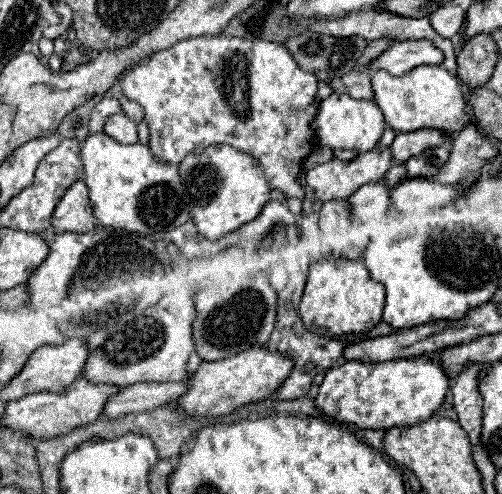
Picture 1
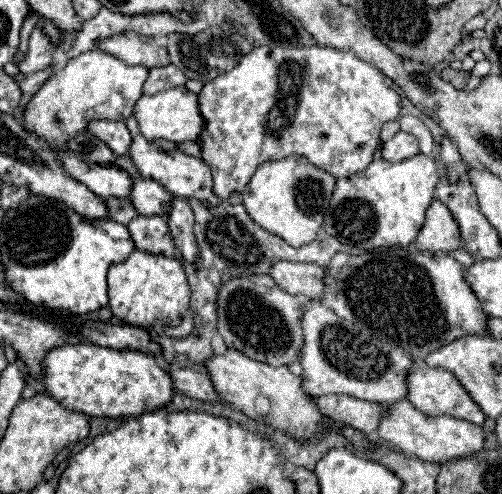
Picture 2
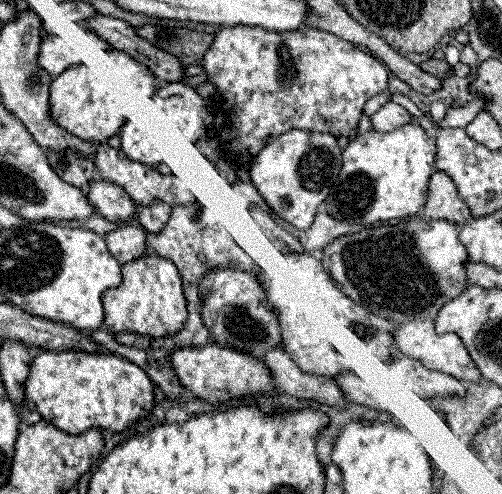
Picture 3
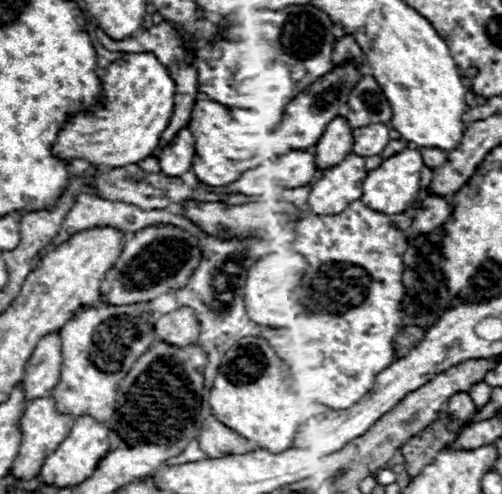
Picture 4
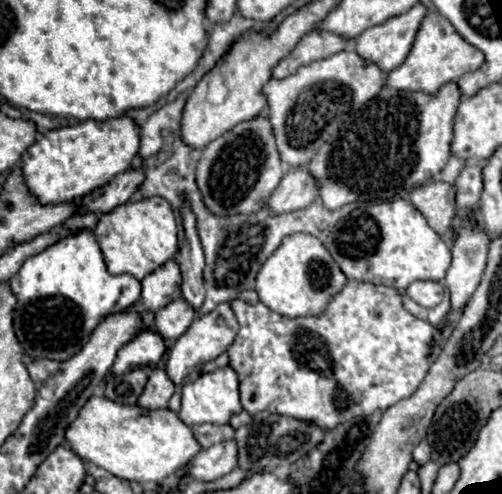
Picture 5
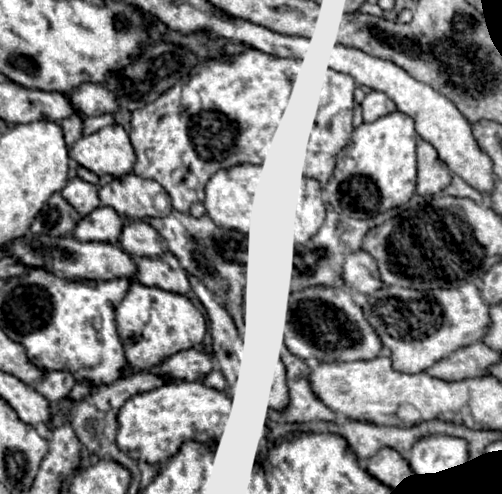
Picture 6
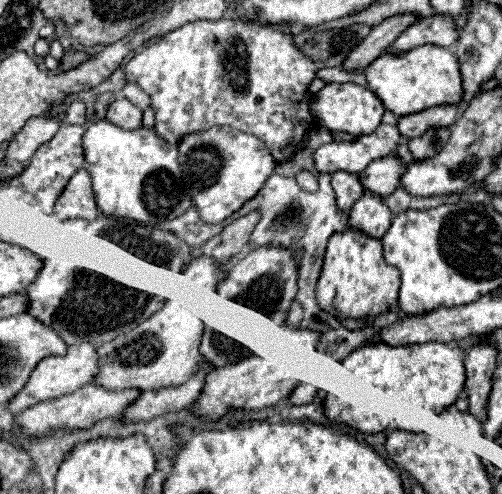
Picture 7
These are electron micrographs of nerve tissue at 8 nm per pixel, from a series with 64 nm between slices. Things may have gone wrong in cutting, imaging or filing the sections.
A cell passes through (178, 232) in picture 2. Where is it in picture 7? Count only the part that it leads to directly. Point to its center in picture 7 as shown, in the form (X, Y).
(346, 186)

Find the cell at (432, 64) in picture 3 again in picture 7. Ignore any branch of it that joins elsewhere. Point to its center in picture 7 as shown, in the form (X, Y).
(72, 59)

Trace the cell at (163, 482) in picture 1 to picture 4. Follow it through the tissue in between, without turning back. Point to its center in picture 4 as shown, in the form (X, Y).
(4, 233)

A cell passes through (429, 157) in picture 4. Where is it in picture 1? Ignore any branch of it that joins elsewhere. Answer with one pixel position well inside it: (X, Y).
(356, 83)

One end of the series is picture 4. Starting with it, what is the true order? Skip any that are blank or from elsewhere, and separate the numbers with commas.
4, 6, 5, 2, 1, 7, 3

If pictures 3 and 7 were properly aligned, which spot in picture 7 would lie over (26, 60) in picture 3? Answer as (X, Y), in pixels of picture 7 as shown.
(480, 33)

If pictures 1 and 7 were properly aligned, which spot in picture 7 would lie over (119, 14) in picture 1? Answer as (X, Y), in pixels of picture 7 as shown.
(120, 2)

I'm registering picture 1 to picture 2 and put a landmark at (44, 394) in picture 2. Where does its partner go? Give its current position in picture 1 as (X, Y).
(434, 416)

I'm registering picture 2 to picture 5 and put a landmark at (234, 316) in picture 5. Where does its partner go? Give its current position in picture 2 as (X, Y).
(214, 187)

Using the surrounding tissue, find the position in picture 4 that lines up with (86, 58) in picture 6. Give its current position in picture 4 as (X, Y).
(482, 221)

